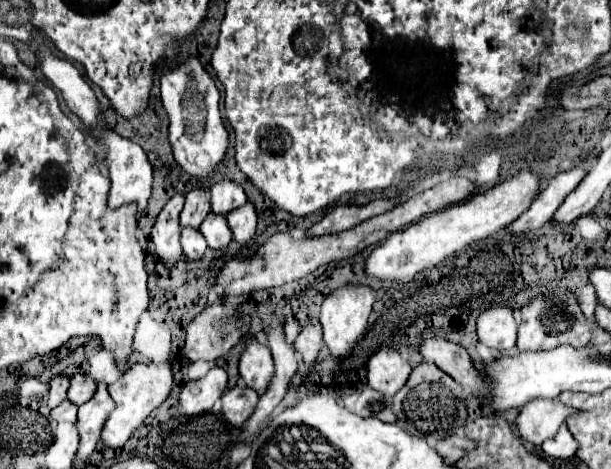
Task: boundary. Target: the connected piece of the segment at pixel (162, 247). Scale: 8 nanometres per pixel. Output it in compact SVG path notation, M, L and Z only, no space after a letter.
M175 193L161 209L157 223L153 225L153 231L151 231L151 241L155 245L155 251L159 253L161 261L167 267L173 265L183 255L183 249L179 243L181 209L183 209L183 195Z

